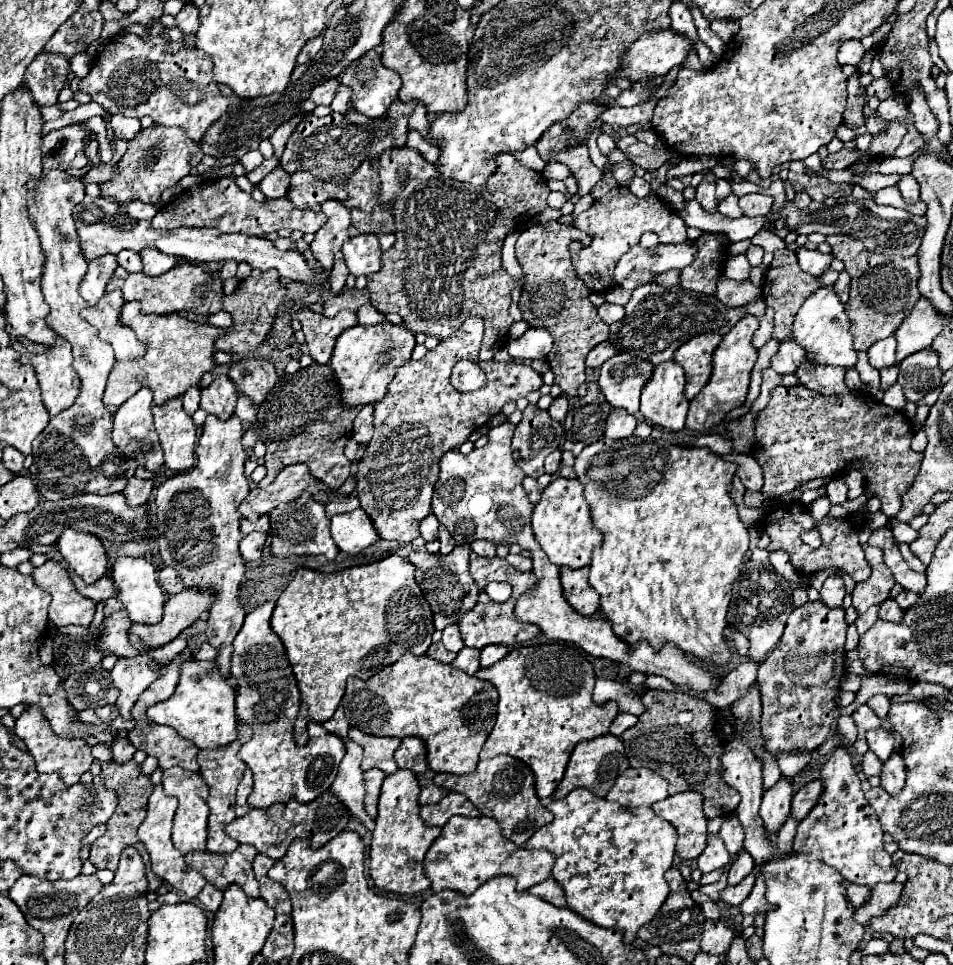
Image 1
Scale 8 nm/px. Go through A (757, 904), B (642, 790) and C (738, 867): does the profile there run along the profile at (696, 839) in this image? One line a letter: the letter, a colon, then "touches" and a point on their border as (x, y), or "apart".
A: apart
B: touches (659, 800)
C: apart

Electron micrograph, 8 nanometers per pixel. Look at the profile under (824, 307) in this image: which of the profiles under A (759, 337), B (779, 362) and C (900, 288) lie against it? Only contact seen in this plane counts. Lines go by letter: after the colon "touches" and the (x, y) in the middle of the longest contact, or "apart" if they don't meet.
A: apart
B: touches (797, 344)
C: touches (848, 328)

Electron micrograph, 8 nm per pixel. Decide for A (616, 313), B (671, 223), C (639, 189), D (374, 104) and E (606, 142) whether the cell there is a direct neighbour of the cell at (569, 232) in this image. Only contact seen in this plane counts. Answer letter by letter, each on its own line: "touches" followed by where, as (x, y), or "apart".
A: touches (601, 318)
B: touches (578, 274)
C: apart
D: apart
E: apart

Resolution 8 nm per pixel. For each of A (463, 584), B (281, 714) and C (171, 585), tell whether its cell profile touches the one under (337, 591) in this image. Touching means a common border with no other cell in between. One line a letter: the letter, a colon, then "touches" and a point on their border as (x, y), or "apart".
A: touches (421, 590)
B: touches (289, 664)
C: apart

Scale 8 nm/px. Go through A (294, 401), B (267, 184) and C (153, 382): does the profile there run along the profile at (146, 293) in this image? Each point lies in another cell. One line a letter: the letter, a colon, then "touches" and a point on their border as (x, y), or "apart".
A: apart
B: apart
C: touches (148, 313)

